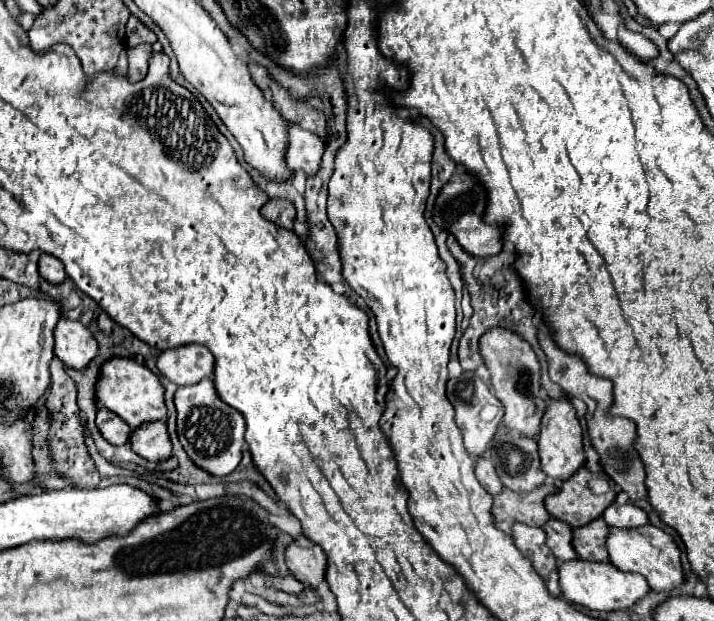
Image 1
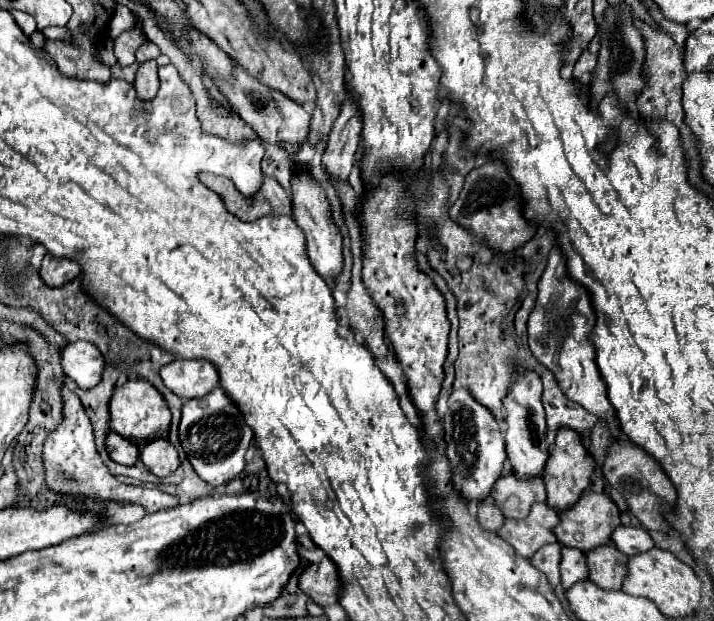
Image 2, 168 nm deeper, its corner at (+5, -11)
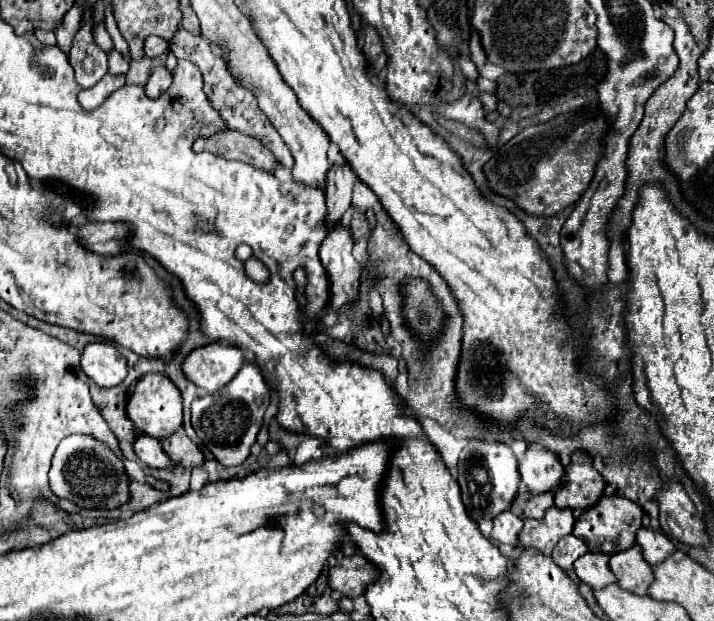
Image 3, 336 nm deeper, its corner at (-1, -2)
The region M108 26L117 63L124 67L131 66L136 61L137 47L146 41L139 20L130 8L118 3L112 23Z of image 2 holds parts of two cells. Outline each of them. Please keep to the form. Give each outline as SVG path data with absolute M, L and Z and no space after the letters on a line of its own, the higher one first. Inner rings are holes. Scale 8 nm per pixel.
M118 3L115 15L113 15L112 23L109 24L110 39L115 39L122 32L126 32L135 28L139 20L135 17L131 9L127 6Z
M140 23L129 31L122 32L117 38L112 39L113 52L120 66L128 67L135 63L137 47L146 41Z

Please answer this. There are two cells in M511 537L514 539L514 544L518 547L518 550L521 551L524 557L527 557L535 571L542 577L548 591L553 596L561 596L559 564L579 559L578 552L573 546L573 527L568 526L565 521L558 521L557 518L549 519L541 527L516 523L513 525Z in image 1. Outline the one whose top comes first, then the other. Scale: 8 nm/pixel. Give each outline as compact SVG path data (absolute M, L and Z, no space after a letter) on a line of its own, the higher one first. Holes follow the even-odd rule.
M551 518L541 528L546 531L547 545L559 564L579 559L573 546L573 527L568 526L565 521Z
M516 523L511 533L514 544L531 562L553 596L561 596L559 562L547 545L547 534L541 527Z

